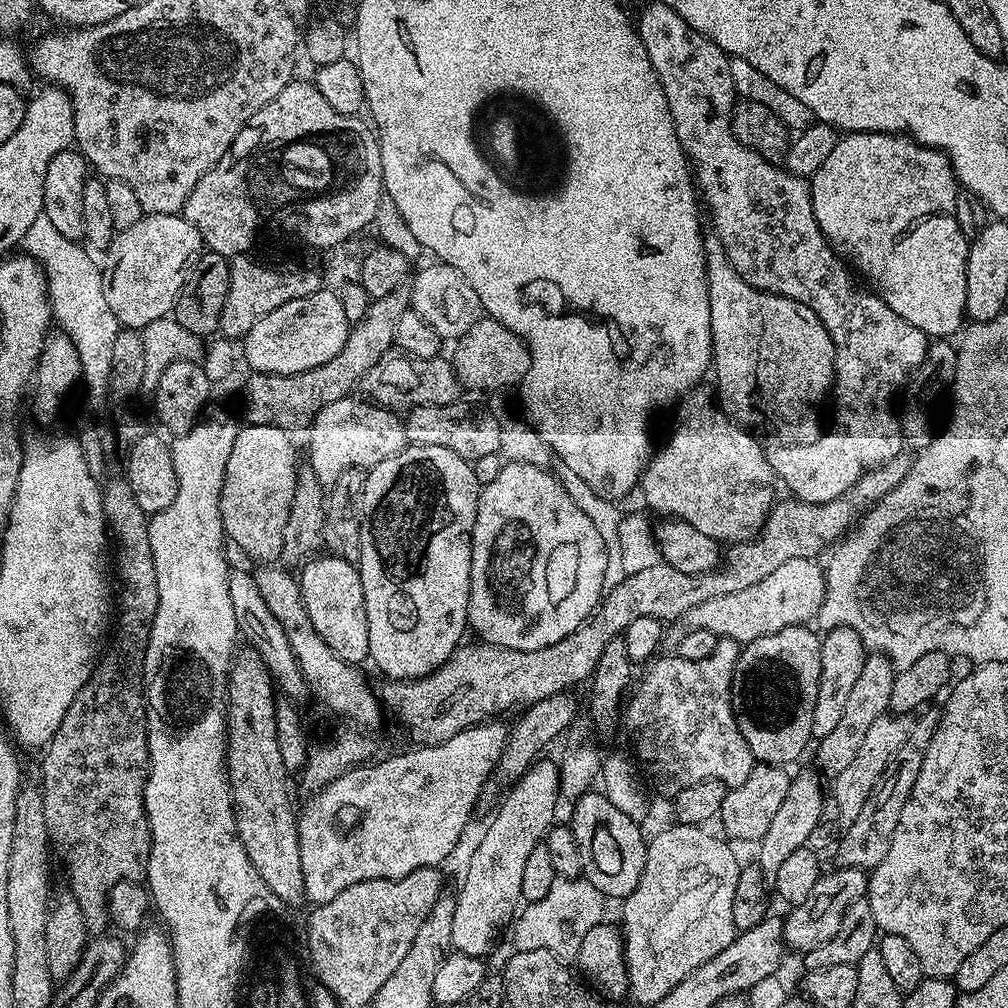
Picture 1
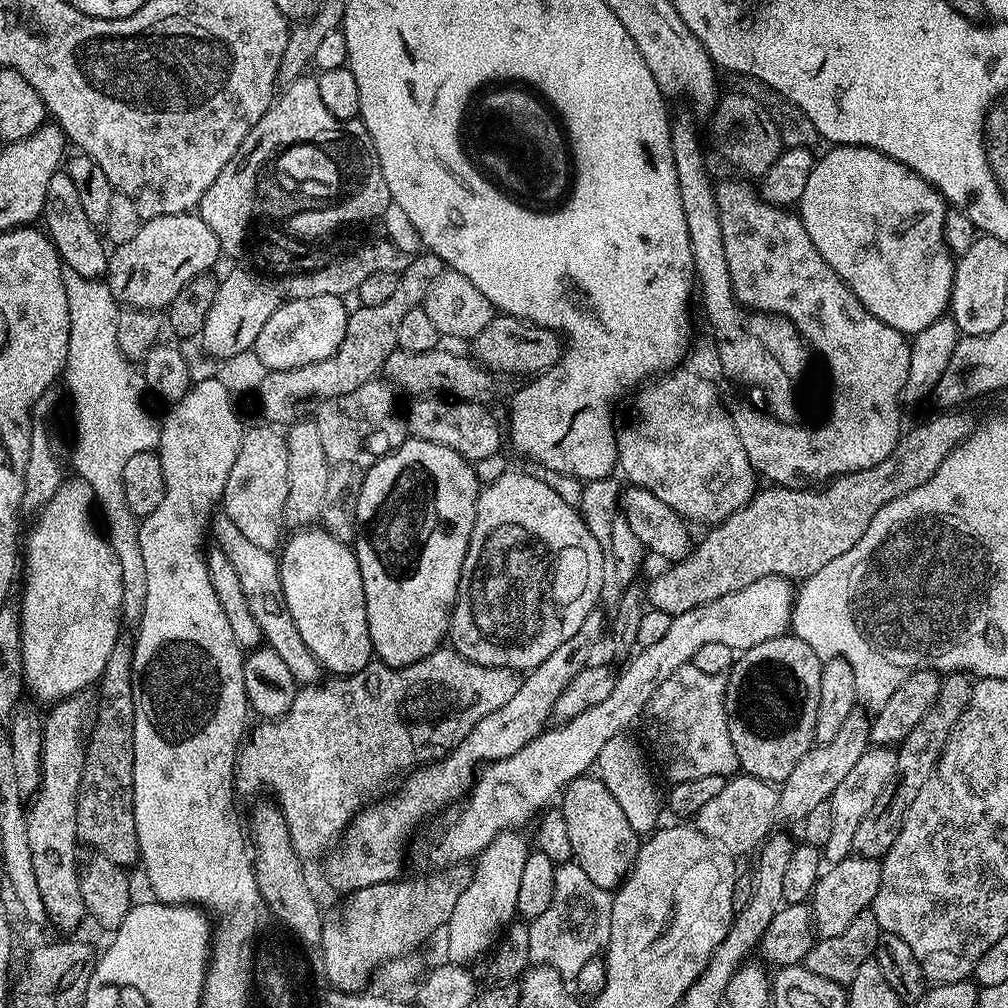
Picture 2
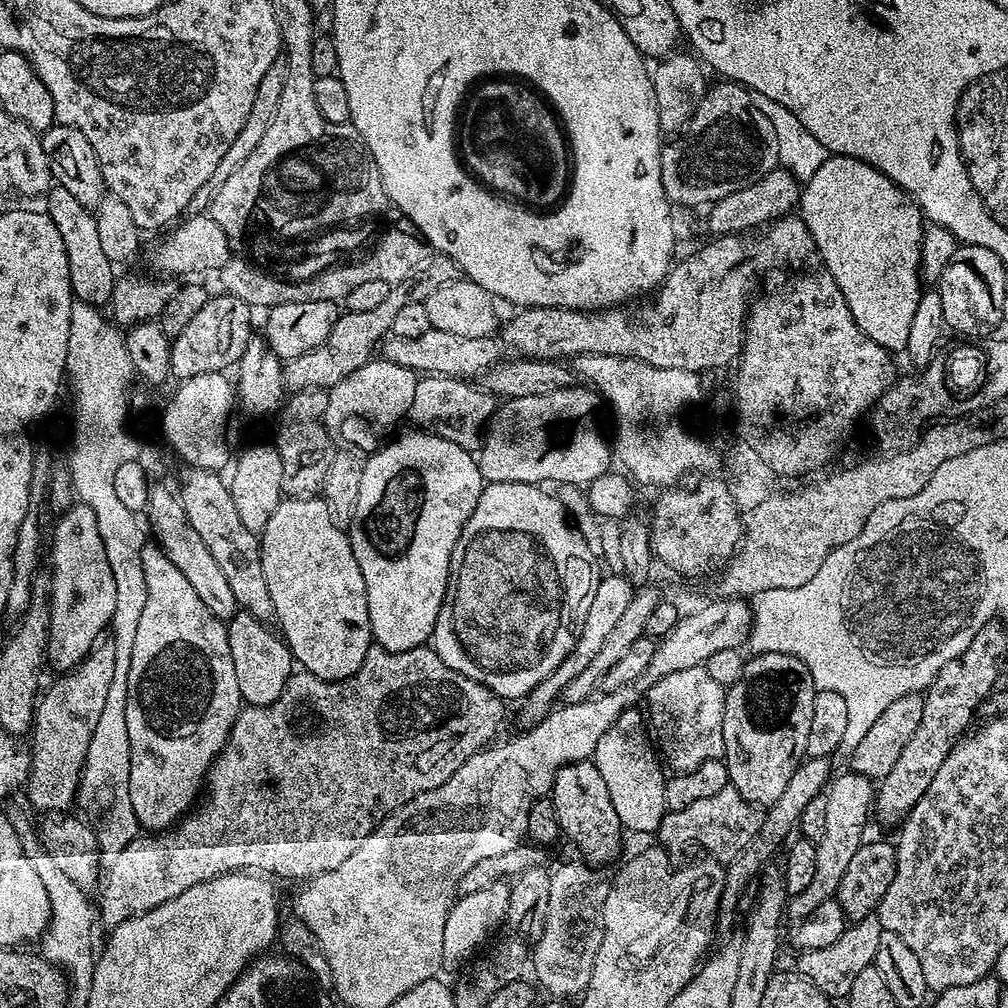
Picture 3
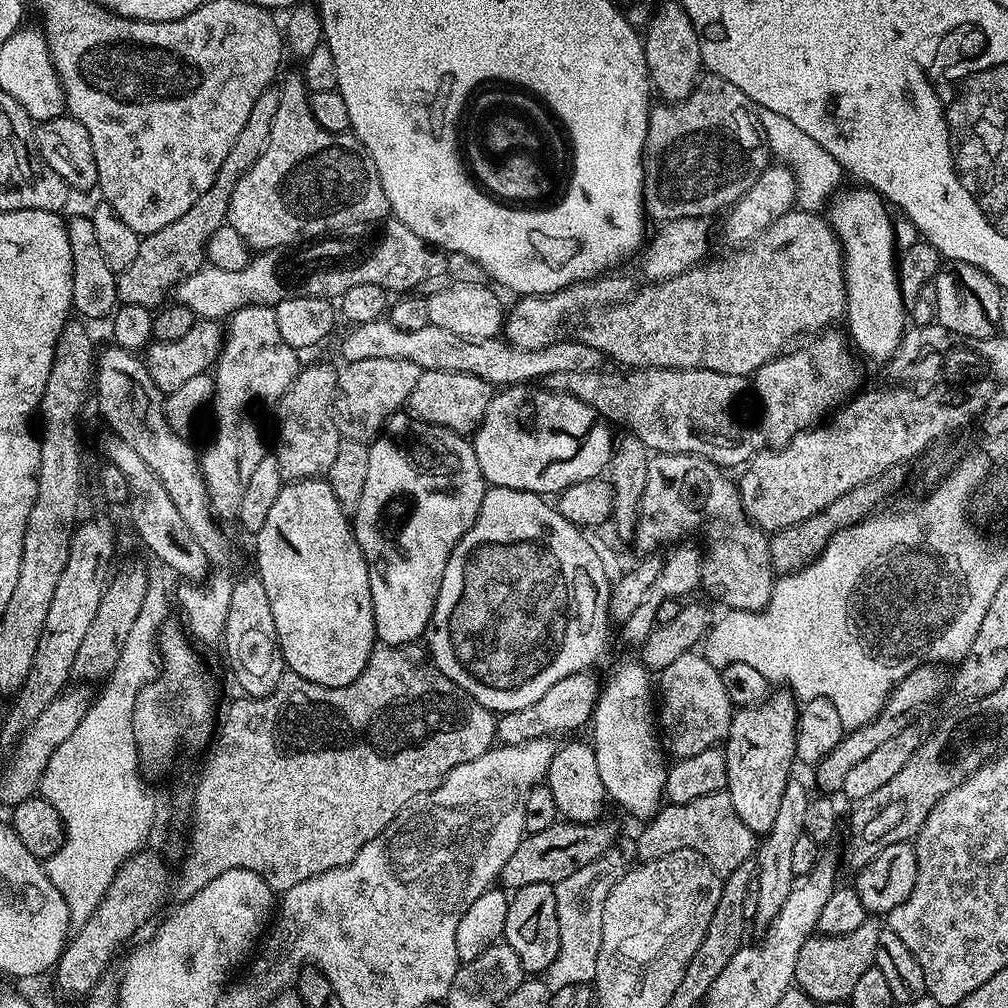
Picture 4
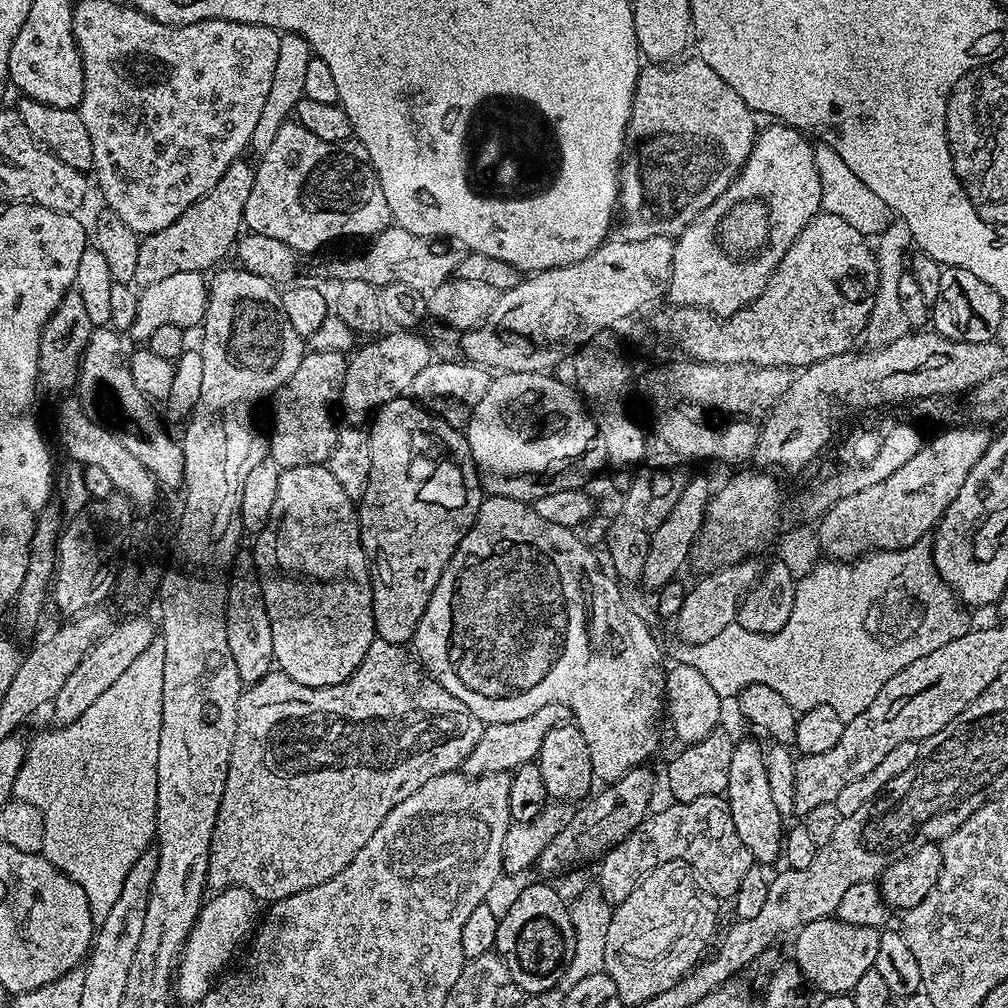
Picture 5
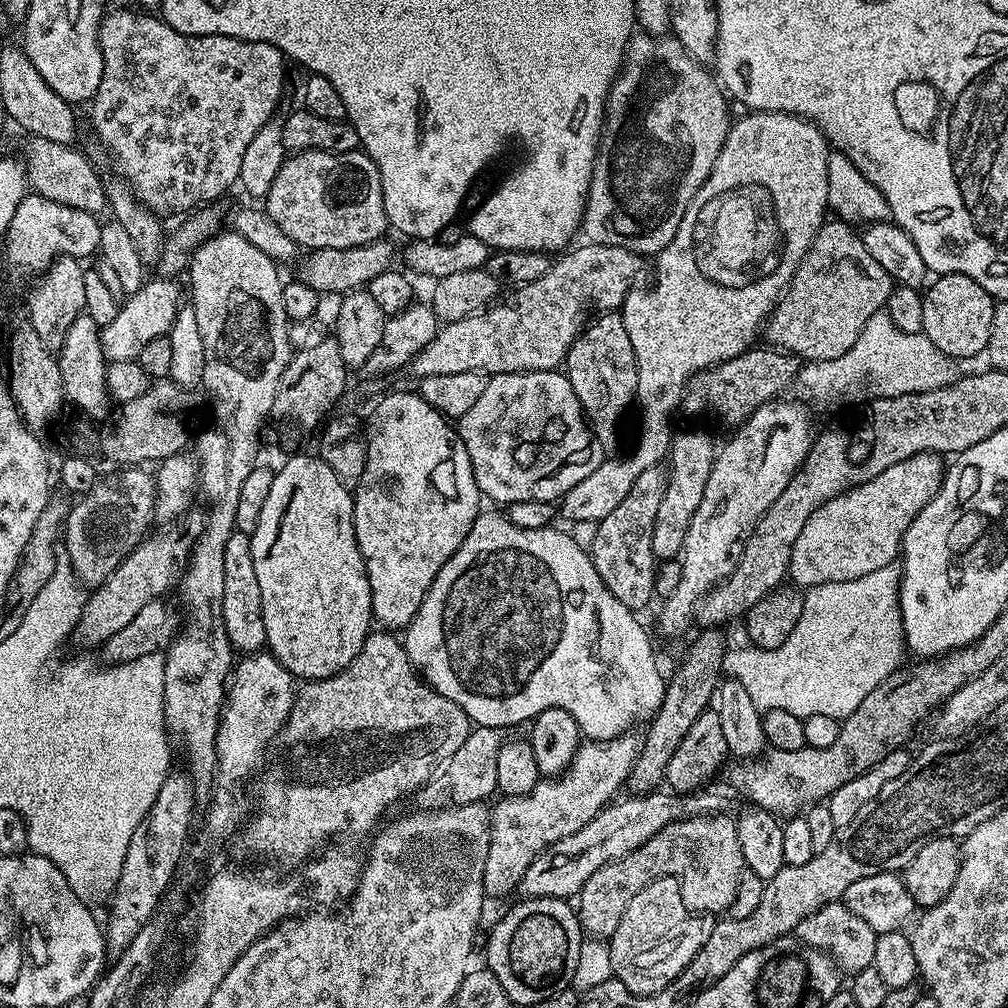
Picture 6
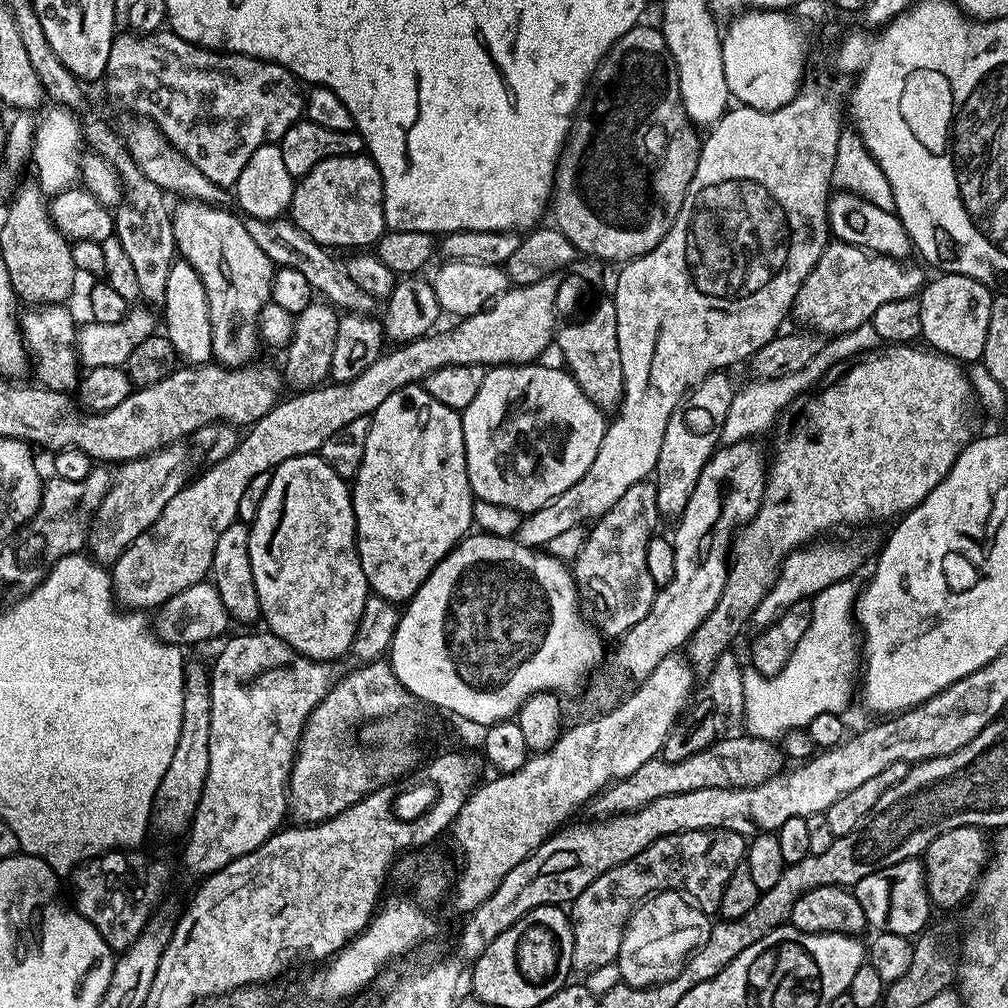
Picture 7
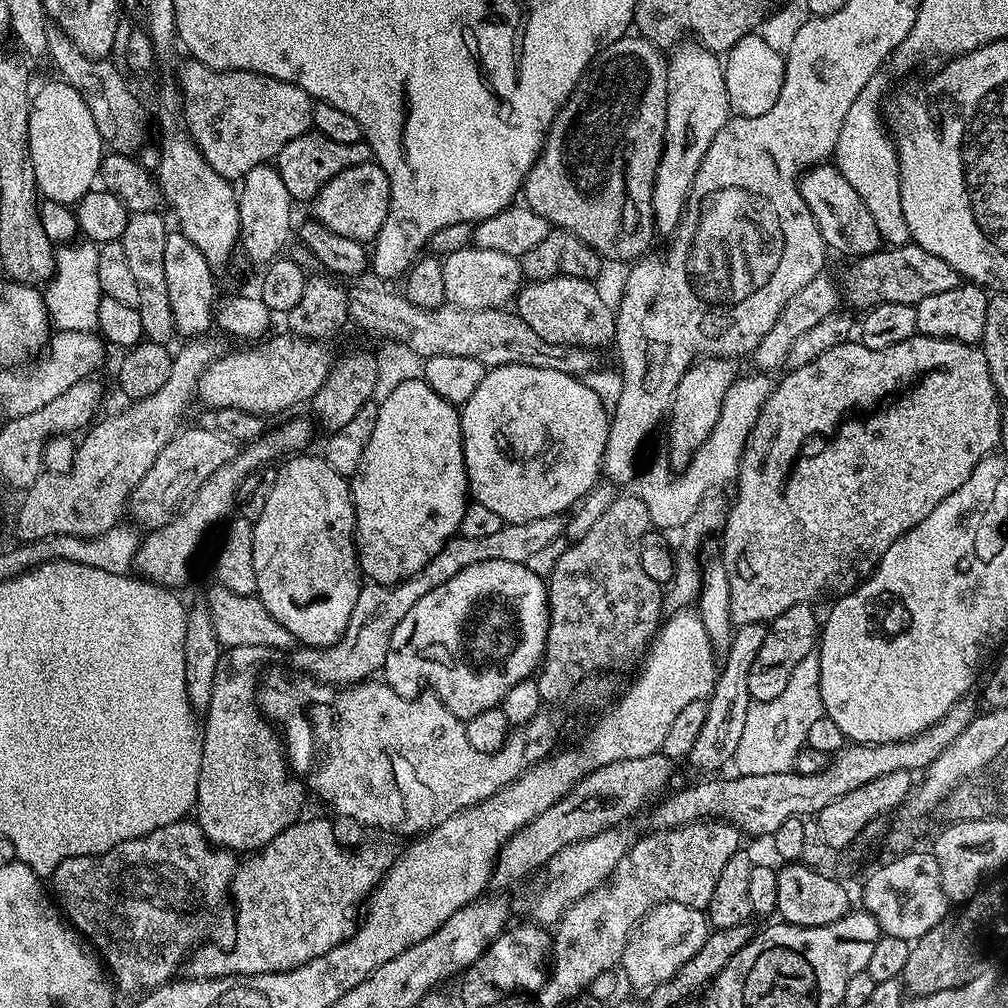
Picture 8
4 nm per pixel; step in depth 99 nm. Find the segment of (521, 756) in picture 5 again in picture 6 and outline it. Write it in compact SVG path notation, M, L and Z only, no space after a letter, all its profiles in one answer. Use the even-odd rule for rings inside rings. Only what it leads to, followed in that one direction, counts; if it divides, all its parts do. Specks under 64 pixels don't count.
M473 727L468 733L466 742L462 742L462 746L454 750L450 759L444 761L439 775L423 784L415 793L414 800L420 803L417 805L427 810L441 807L442 801L452 804L476 804L487 801L489 799L487 796L497 791L496 771L501 743L501 729ZM440 796L444 800L440 800Z

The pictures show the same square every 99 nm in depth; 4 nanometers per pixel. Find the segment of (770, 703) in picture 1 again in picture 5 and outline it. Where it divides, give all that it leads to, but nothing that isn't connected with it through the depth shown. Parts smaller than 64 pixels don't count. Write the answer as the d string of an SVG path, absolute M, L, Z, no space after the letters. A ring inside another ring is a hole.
M742 738L736 740L734 758L730 762L730 782L726 799L730 806L730 814L734 814L734 827L738 830L738 838L742 838L746 850L750 850L753 861L760 866L772 866L775 860L779 861L782 856L786 820L785 817L778 814L778 810L774 806L774 797L770 794L770 778L766 778L764 748L758 741L742 740Z

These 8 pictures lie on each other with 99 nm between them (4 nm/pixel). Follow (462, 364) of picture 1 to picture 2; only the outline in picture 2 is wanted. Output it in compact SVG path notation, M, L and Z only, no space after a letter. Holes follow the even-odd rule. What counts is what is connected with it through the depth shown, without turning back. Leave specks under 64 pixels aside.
M493 315L490 326L474 338L474 356L490 372L504 378L532 378L548 368L554 367L562 355L562 340L553 329L530 324L513 316ZM558 336L558 337L556 337ZM560 339L560 340L559 340Z

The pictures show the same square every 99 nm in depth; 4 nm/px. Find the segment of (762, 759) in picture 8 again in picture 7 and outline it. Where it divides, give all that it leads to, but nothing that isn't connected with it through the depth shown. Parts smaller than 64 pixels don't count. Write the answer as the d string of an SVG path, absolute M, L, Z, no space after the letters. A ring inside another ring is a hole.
M849 578L834 586L826 586L817 596L811 597L812 613L810 626L806 634L802 634L802 642L794 646L794 654L776 676L764 676L755 670L744 674L744 714L742 717L743 731L747 735L765 742L776 742L785 732L796 728L807 729L808 723L818 714L827 712L843 713L848 699L852 696L852 679L858 676L858 636L854 631L854 609L858 599L857 581Z

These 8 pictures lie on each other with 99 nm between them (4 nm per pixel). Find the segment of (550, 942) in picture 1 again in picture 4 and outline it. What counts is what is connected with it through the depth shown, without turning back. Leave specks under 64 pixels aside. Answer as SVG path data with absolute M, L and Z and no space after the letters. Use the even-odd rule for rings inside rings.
M601 858L590 862L590 866L582 866L582 870L570 874L570 878L562 878L562 882L554 886L558 906L558 956L542 976L544 985L553 993L562 990L562 986L591 985L595 981L598 950L602 946L602 910L618 876L610 861Z

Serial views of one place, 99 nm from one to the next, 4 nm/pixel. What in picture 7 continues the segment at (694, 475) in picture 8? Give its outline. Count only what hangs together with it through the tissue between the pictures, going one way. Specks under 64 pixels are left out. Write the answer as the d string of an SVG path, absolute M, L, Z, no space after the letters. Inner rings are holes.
M871 322L858 326L849 332L841 332L839 336L833 336L802 366L802 370L794 370L794 374L786 374L778 378L753 379L753 384L748 384L744 389L737 391L730 402L729 413L726 414L724 424L723 443L737 444L739 440L751 440L758 436L758 432L764 432L768 427L775 425L781 419L782 413L789 409L793 403L805 394L811 393L825 379L824 375L835 364L840 364L850 356L859 357L868 353L881 343L881 338L874 330Z

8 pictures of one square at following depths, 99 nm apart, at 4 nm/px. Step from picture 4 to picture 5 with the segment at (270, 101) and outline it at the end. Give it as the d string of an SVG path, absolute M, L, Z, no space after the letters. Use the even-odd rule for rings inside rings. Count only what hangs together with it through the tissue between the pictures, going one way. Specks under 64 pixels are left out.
M244 158L235 160L230 166L230 170L226 170L226 174L222 174L222 178L218 178L214 190L210 190L210 194L198 198L198 202L194 202L194 206L190 206L181 216L174 218L174 222L170 222L170 226L166 226L166 230L149 232L141 239L138 262L134 269L134 281L137 285L147 286L154 282L162 282L162 278L170 278L170 274L179 272L207 273L208 268L215 269L221 263L219 260L227 252L229 255L233 251L242 232L246 198L250 198L250 186L256 177L255 167L251 163L248 165L246 161L247 159Z

